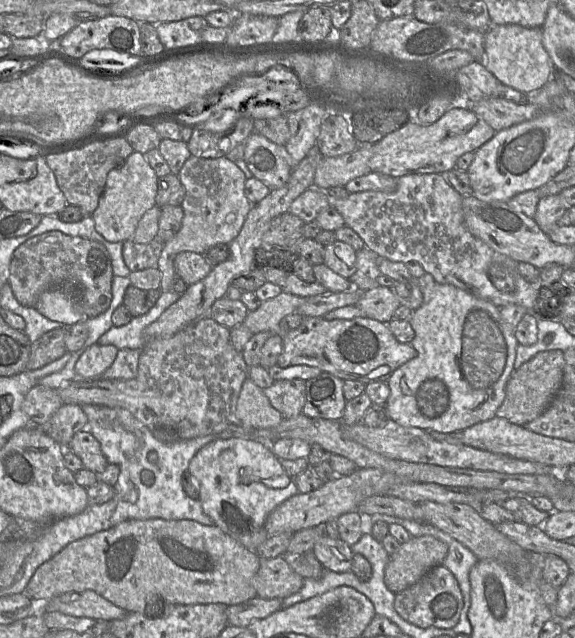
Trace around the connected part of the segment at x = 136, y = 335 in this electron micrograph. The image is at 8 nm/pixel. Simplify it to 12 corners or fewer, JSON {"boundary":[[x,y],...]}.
{"boundary":[[161,291],[146,314],[112,326],[96,343],[142,350],[145,328],[156,321],[180,296]]}

